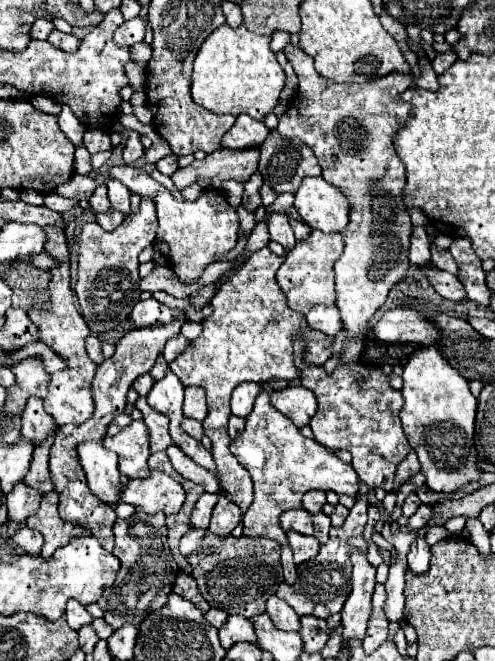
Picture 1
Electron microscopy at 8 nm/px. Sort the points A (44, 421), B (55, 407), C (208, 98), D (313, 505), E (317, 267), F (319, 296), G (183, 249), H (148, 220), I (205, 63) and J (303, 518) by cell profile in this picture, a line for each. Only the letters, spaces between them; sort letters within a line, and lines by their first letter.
A
B
C I
D
E F
G
H
J

